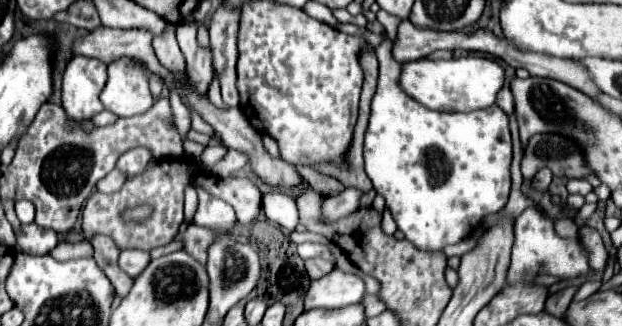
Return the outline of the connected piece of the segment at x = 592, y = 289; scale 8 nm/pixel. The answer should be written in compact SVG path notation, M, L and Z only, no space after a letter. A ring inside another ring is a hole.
M588 281L581 285L574 295L574 301L582 301L597 292L602 285L602 281Z

